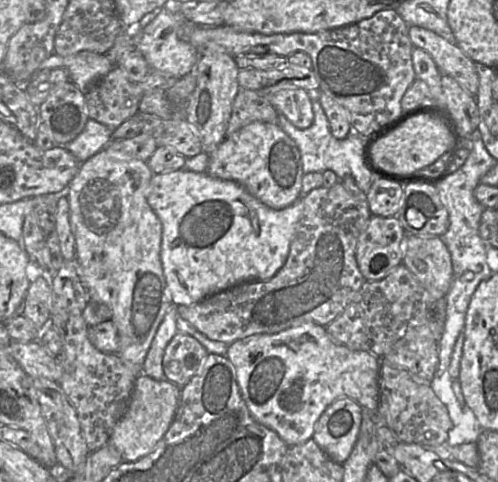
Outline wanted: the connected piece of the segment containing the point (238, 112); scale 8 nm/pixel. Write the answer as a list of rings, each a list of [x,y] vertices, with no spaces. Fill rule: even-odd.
[[[240,87],[232,104],[227,136],[256,121],[277,124],[278,112],[267,97]]]

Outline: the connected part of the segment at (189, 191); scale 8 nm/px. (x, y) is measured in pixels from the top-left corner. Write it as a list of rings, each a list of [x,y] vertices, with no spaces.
[[[185,168],[162,172],[151,177],[148,197],[146,199],[162,223],[160,259],[171,302],[174,306],[193,305],[213,294],[220,293],[241,283],[263,281],[272,278],[281,269],[288,257],[290,244],[296,232],[296,224],[300,220],[304,208],[303,197],[298,197],[291,205],[284,209],[272,209],[264,205],[244,187],[234,181],[222,180],[208,173],[191,172]]]

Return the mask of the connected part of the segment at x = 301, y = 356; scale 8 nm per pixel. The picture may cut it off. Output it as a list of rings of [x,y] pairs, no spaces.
[[[308,322],[296,327],[288,328],[273,334],[257,334],[228,345],[226,357],[232,362],[236,369],[237,380],[240,387],[241,395],[252,417],[262,425],[275,431],[289,447],[302,444],[313,437],[314,427],[323,412],[333,402],[340,398],[348,397],[358,402],[366,411],[375,411],[380,404],[379,377],[382,357],[376,356],[367,351],[352,350],[347,346],[333,340],[326,327]]]

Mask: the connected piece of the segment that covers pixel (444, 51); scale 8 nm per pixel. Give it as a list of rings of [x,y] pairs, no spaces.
[[[409,26],[409,38],[414,47],[428,52],[441,74],[457,80],[472,95],[479,88],[476,63],[461,48],[452,44],[437,33],[419,26]]]

